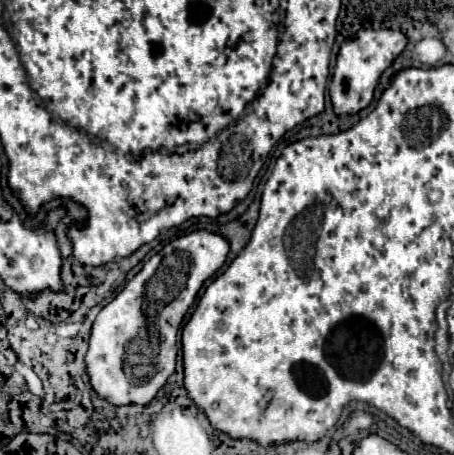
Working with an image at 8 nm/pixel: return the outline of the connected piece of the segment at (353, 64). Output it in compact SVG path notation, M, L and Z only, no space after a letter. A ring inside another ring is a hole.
M362 29L356 33L356 37L344 41L336 59L334 77L330 81L330 97L332 97L334 113L352 115L368 107L374 97L378 79L394 63L394 59L406 49L406 45L408 45L408 37L402 31L394 31L394 29L378 29L378 31Z

